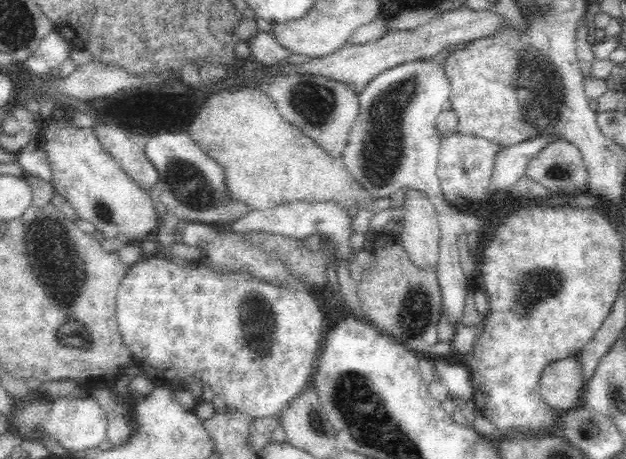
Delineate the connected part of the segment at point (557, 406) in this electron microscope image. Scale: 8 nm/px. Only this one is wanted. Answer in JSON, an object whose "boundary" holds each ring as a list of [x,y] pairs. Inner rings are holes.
{"boundary":[[[577,358],[551,363],[541,375],[540,396],[555,414],[583,406],[582,365]]]}

